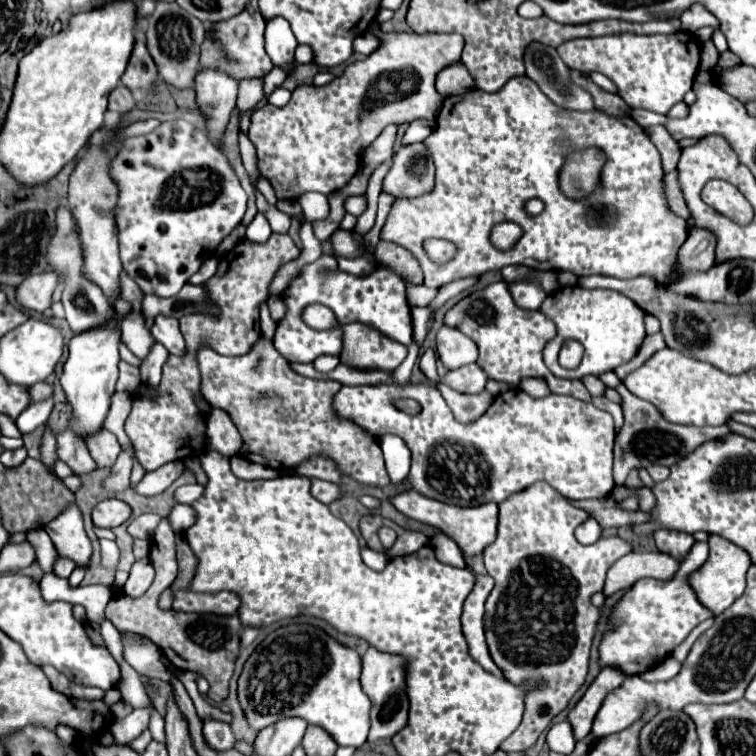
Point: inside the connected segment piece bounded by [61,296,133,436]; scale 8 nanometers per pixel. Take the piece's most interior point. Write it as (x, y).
(90, 373)

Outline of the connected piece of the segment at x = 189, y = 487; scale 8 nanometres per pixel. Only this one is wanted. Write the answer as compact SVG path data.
M185 484L175 490L175 500L181 504L193 504L203 494L201 484Z

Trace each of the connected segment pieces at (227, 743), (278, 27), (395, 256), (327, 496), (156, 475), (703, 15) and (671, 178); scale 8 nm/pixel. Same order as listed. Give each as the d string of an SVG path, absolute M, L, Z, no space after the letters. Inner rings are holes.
M207 720L203 722L203 738L209 748L213 750L227 750L233 748L235 738L227 722L217 722L217 720Z
M271 18L267 20L265 28L265 50L275 66L287 66L293 62L293 52L297 48L297 40L289 28L285 18Z
M379 240L377 248L375 248L375 260L377 262L387 262L399 276L405 276L411 282L421 284L423 282L423 274L419 268L419 262L401 246Z
M311 480L311 494L323 504L331 504L333 500L339 498L339 488L337 484L327 480Z
M175 460L175 462L167 462L163 464L159 470L153 470L153 472L147 472L143 476L143 480L139 484L133 486L133 490L137 494L147 494L147 496L153 496L153 494L159 494L163 490L167 490L173 480L183 474L185 470L185 464L181 460Z
M691 6L687 12L683 12L681 20L681 30L685 32L697 32L703 26L711 26L711 28L719 28L719 20L713 14L707 14L707 10L703 10L703 6Z
M669 172L663 176L663 192L665 192L665 200L667 200L667 206L673 214L681 216L681 218L689 218L689 210L685 206L685 200L681 196L681 190L679 190L679 184L677 184L677 172Z

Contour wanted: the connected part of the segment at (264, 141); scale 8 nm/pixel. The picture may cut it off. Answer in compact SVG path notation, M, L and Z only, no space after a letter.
M371 22L369 34L379 38L377 50L365 60L353 62L345 72L327 86L297 86L287 106L277 108L265 104L251 112L249 138L257 148L257 166L275 188L277 198L297 200L303 192L329 194L343 188L359 168L363 150L381 134L387 124L413 122L419 118L435 120L443 98L435 90L435 78L439 70L461 58L463 36L461 34L415 34L415 32L383 32L377 22Z

